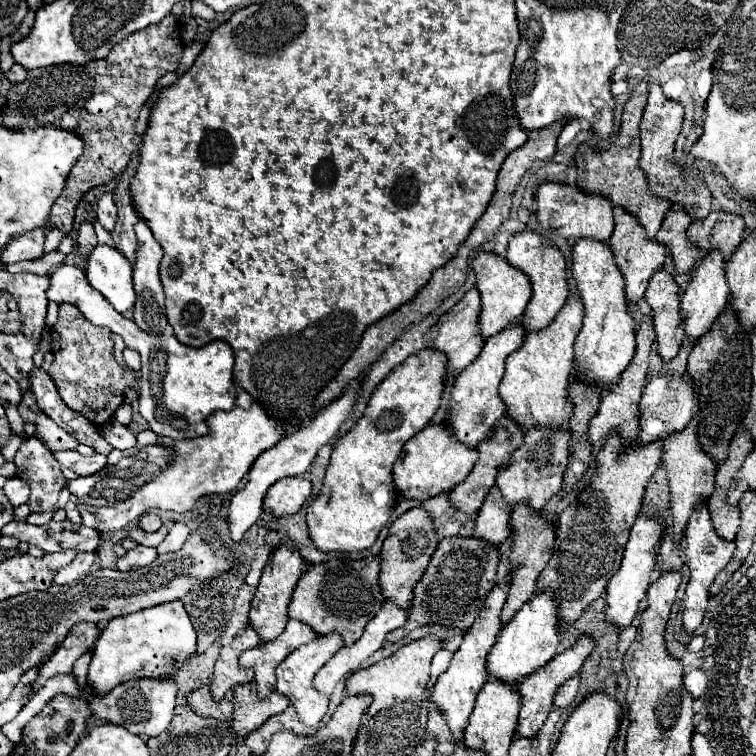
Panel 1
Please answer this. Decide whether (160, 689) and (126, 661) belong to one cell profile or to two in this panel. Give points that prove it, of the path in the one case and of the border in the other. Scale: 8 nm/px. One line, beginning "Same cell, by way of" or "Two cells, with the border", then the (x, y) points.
Two cells, with the border (93, 695), (103, 698), (110, 694), (116, 686), (130, 680), (174, 678)

